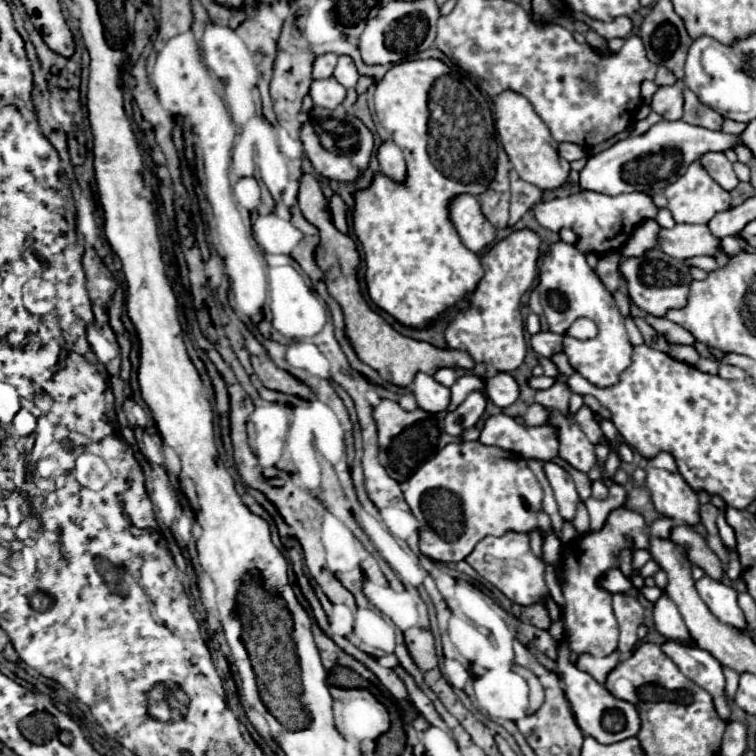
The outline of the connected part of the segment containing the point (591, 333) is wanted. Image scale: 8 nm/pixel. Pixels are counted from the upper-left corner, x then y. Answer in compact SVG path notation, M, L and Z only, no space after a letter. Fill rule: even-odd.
M587 318L577 319L567 331L567 335L580 340L587 340L597 335L598 330L591 320Z

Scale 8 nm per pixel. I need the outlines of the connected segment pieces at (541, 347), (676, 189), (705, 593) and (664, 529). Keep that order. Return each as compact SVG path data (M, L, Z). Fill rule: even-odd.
M540 331L530 337L532 349L542 357L552 357L554 353L562 351L562 335L552 331Z
M694 161L684 177L680 177L676 183L672 183L664 191L668 199L668 209L674 217L676 223L708 223L718 211L728 211L730 205L730 193L724 191L710 175L708 171L700 165L700 161Z
M708 575L696 581L696 591L702 597L702 601L708 605L708 609L722 621L728 623L740 631L746 629L746 619L742 609L738 607L736 601L736 589L722 585Z
M660 517L650 525L650 535L658 537L658 539L668 539L670 537L670 529L672 529L672 521L666 519L666 517Z

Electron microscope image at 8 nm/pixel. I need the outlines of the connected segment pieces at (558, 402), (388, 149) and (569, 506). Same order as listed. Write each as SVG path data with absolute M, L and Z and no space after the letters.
M556 377L556 383L550 387L550 389L544 389L544 391L538 391L536 393L536 401L544 407L554 407L554 409L560 409L564 415L570 415L568 413L568 399L570 399L570 389L564 385L564 381L560 377Z
M384 141L378 149L376 149L376 159L380 163L380 169L392 177L394 181L402 181L404 173L406 173L406 165L404 165L404 155L400 153L400 147L394 141Z
M550 461L544 465L544 471L546 471L546 477L554 489L554 497L558 501L558 509L560 509L562 519L572 521L576 515L576 507L580 503L580 497L576 493L572 477L562 467L558 467Z

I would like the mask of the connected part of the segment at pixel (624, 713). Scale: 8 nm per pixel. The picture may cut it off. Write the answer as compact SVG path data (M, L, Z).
M568 663L562 671L562 683L564 683L564 695L570 701L570 707L574 711L574 719L578 727L594 737L598 743L616 743L628 737L634 737L640 731L640 719L636 717L636 709L628 705L628 701L622 701L608 693L604 685L600 685L596 679L592 679L588 673L576 669L574 663Z

